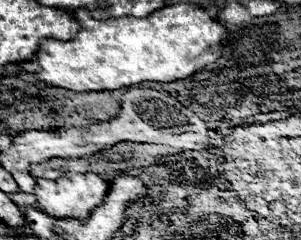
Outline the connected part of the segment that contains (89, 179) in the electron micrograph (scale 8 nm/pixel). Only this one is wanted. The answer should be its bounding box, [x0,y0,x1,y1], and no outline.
[34,175,108,221]

